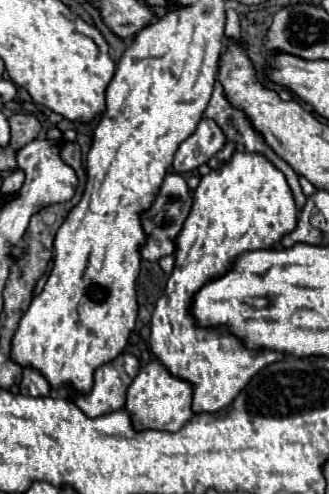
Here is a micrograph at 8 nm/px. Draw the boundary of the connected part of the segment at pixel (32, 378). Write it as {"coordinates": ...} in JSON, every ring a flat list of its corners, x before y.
{"coordinates":[[24,368,24,378,20,382,20,394,26,394,26,396,48,396,50,394,50,384,36,370]]}

